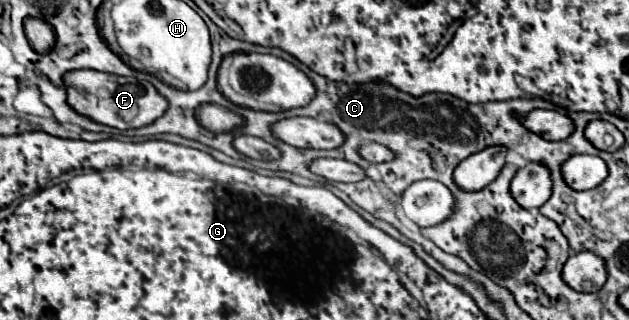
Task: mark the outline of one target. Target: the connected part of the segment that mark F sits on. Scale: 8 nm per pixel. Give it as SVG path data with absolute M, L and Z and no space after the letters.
M80 69L66 73L64 83L68 89L68 103L78 113L120 131L138 129L148 123L154 123L160 115L164 115L164 111L168 111L168 99L160 95L160 91L156 91L150 81L136 81L136 77L118 77L112 73Z

